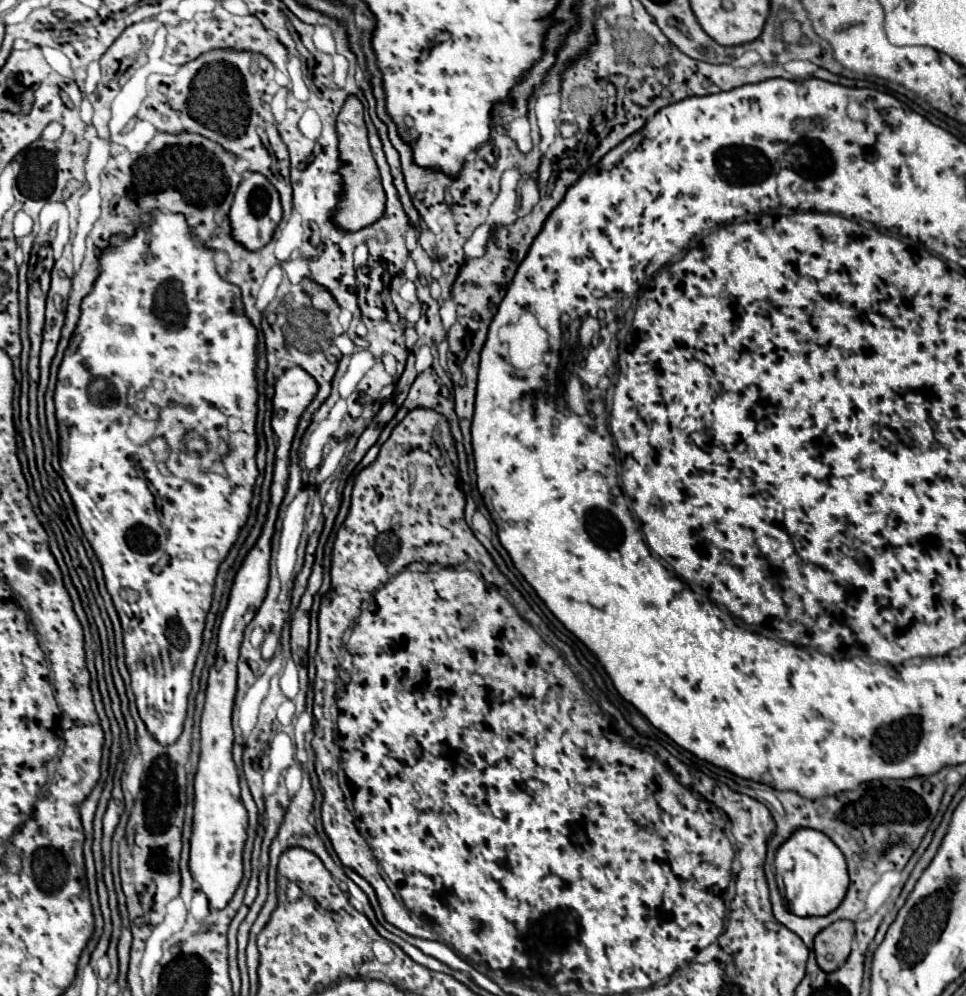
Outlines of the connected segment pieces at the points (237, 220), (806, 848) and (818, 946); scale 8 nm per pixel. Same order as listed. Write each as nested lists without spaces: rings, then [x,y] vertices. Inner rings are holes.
[[[250,172],[246,178],[242,178],[234,204],[230,208],[230,222],[232,222],[232,238],[240,244],[244,244],[248,250],[260,250],[264,248],[276,230],[276,226],[282,220],[282,204],[278,190],[268,182],[266,176],[258,172]]]
[[[798,828],[776,852],[776,882],[784,904],[798,916],[826,916],[844,898],[848,890],[848,868],[844,854],[824,834],[812,828]]]
[[[836,920],[828,928],[820,930],[814,938],[814,952],[818,966],[824,972],[836,970],[848,956],[854,940],[854,922]]]

